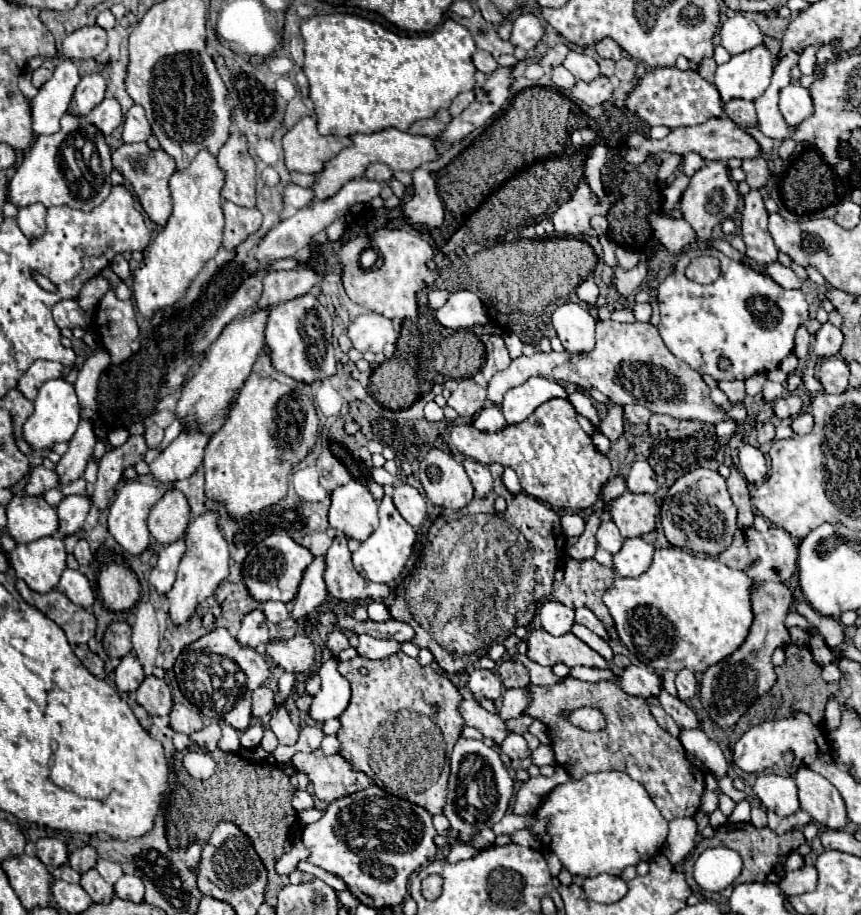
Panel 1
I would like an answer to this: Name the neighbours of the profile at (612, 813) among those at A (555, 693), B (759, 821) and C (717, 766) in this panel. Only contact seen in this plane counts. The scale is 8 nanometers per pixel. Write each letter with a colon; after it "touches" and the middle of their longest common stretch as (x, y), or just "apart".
A: touches (633, 779)
B: apart
C: apart

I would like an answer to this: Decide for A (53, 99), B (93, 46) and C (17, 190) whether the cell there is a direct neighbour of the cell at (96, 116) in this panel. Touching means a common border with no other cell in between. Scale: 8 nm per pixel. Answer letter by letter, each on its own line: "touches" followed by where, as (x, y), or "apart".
A: apart
B: apart
C: touches (95, 126)

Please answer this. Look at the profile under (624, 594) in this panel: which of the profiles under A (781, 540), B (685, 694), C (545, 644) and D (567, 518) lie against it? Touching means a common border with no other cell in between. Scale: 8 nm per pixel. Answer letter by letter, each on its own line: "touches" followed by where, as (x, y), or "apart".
A: touches (737, 569)
B: touches (688, 669)
C: apart
D: apart

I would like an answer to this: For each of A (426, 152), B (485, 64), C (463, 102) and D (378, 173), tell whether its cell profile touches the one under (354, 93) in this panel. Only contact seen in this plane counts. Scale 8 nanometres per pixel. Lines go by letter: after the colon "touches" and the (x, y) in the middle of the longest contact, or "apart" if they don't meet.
A: touches (380, 131)
B: touches (473, 60)
C: touches (457, 95)
D: apart

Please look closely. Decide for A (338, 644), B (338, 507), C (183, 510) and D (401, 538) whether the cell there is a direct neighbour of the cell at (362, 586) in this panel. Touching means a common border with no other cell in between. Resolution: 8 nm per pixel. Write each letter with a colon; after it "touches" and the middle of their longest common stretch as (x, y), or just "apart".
A: apart
B: touches (343, 533)
C: apart
D: touches (363, 576)

